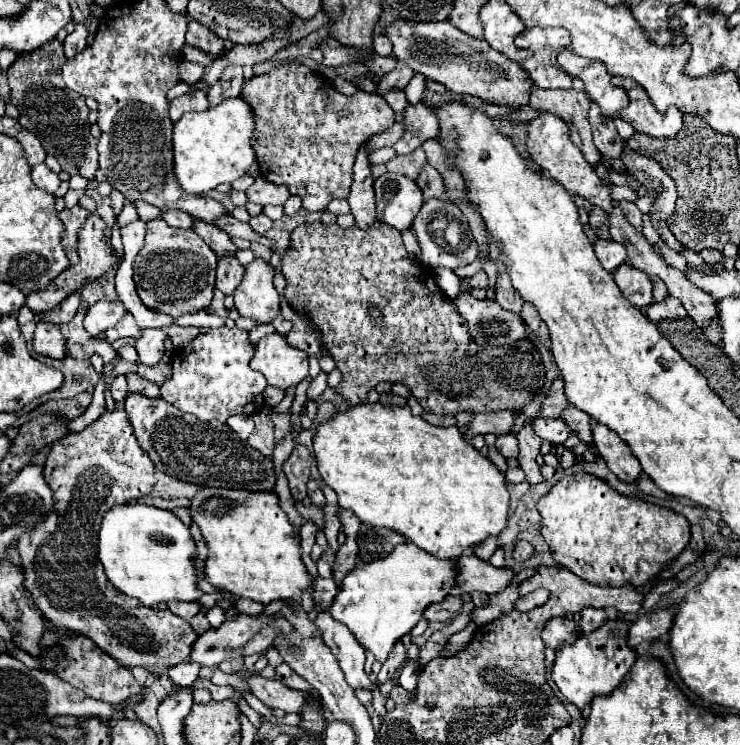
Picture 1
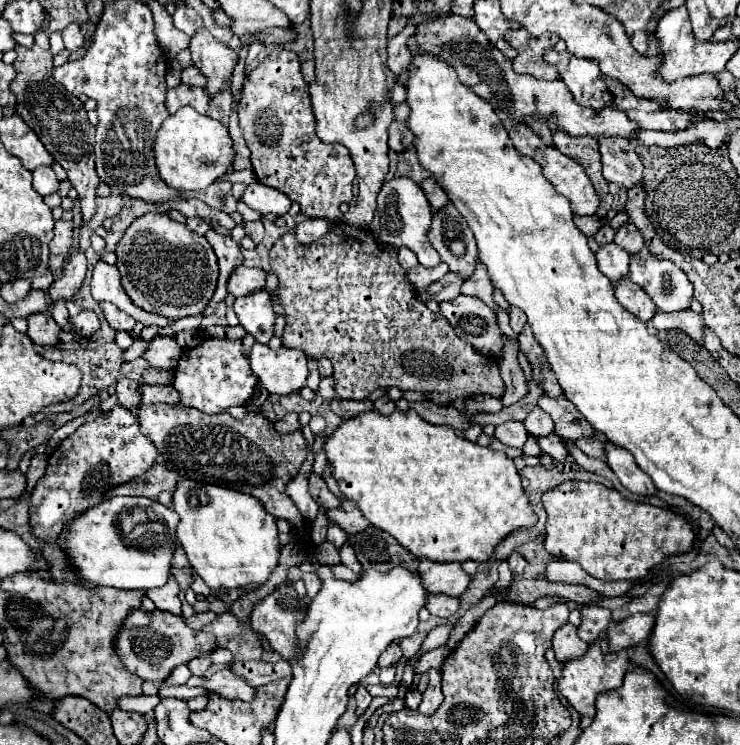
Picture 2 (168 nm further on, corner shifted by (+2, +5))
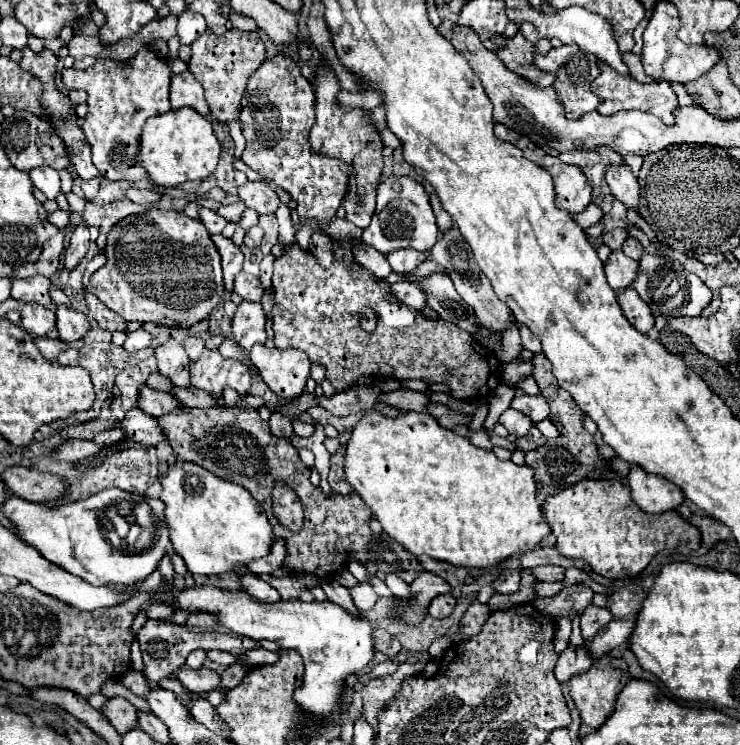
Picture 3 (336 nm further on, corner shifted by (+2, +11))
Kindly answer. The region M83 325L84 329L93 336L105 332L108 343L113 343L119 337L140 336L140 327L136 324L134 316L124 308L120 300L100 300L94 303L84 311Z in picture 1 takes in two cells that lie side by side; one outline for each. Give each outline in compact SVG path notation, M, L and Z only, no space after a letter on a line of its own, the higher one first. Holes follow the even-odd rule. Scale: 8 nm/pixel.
M120 300L97 301L92 307L84 311L84 329L86 329L90 335L96 336L118 325L118 322L121 322L121 319L124 318L127 313L129 312L124 308Z
M129 312L121 319L121 322L118 322L118 325L107 329L105 333L108 343L113 343L113 341L116 341L119 337L138 338L140 336L140 327L136 324L134 316Z

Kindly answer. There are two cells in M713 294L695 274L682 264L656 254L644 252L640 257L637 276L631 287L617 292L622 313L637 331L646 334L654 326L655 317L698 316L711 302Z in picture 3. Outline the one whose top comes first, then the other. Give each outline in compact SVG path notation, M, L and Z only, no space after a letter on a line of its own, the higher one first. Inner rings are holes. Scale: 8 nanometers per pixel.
M644 252L640 257L637 276L631 285L640 299L648 304L655 317L698 316L711 302L713 294L695 274L688 272L682 264L656 254Z
M632 287L624 288L624 291L617 292L618 304L622 313L637 331L646 334L654 326L655 316L648 304L640 299L639 294Z

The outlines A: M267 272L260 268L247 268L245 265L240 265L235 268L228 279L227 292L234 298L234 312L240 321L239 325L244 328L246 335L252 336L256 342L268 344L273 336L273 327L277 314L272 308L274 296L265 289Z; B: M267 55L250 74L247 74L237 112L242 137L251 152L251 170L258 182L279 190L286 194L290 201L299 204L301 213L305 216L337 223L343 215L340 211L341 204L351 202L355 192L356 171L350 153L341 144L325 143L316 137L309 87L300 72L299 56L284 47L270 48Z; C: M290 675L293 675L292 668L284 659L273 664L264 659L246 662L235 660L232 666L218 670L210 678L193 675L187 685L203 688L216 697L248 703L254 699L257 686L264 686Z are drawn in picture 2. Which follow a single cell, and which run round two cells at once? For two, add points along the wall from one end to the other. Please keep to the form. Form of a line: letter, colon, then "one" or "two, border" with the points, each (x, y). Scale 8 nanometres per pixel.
A: two, border (264, 289), (250, 293), (236, 298)
B: one
C: two, border (229, 666), (237, 676), (241, 677), (254, 689)

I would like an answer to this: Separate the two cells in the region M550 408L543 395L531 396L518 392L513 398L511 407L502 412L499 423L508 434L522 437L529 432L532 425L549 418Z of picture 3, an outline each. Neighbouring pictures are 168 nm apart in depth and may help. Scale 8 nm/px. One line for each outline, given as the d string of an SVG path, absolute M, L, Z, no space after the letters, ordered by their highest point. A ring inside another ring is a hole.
M518 392L513 398L511 408L524 412L524 415L536 425L541 420L549 418L550 408L543 395L531 396Z
M511 407L502 412L499 423L506 428L508 434L517 437L525 436L533 425L533 422L524 415L524 412L516 411L515 408Z

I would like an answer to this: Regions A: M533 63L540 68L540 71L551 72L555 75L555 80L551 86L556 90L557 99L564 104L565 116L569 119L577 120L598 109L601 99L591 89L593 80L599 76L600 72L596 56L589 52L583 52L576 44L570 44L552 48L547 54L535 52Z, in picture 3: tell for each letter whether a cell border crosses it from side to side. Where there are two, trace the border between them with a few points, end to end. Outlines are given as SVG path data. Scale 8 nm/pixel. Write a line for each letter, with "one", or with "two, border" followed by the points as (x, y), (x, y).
A: one

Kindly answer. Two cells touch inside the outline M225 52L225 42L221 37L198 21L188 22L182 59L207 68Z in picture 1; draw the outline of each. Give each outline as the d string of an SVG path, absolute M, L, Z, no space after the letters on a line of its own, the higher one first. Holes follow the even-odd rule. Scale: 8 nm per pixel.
M190 20L185 33L185 45L196 47L207 53L220 56L226 52L225 42L215 35L212 30L198 21Z
M185 45L182 50L182 59L191 61L192 63L198 63L198 65L202 65L205 68L210 67L213 61L217 61L218 58L219 56L201 51L201 49L196 49L196 47L190 48L188 45Z

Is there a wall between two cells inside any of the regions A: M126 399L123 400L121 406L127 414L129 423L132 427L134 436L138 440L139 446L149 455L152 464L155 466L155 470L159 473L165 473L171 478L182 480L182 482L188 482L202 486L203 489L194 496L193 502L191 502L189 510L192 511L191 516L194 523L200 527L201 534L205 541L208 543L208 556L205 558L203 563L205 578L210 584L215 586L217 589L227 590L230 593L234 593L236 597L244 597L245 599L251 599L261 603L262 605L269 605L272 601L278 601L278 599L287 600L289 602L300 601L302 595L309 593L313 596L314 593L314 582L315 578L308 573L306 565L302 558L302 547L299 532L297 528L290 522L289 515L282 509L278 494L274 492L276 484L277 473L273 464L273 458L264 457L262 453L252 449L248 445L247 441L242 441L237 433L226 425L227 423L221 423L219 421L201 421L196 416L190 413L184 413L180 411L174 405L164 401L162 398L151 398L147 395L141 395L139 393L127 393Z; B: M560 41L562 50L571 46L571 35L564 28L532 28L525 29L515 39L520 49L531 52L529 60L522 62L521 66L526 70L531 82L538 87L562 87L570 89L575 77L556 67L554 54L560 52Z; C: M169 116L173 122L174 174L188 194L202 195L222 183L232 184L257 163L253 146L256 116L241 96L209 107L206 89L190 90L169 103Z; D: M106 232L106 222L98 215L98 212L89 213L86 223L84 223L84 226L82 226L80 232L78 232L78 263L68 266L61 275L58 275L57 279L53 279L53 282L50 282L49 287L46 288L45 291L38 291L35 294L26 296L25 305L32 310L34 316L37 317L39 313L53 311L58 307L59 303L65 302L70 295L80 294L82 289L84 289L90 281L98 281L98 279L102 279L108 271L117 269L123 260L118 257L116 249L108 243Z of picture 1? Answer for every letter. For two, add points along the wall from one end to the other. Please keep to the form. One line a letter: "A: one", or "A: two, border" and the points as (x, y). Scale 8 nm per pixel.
A: two, border (202, 487), (222, 486), (245, 488), (248, 490), (273, 490)
B: one
C: two, border (209, 108), (200, 111), (187, 111), (173, 123)
D: one

